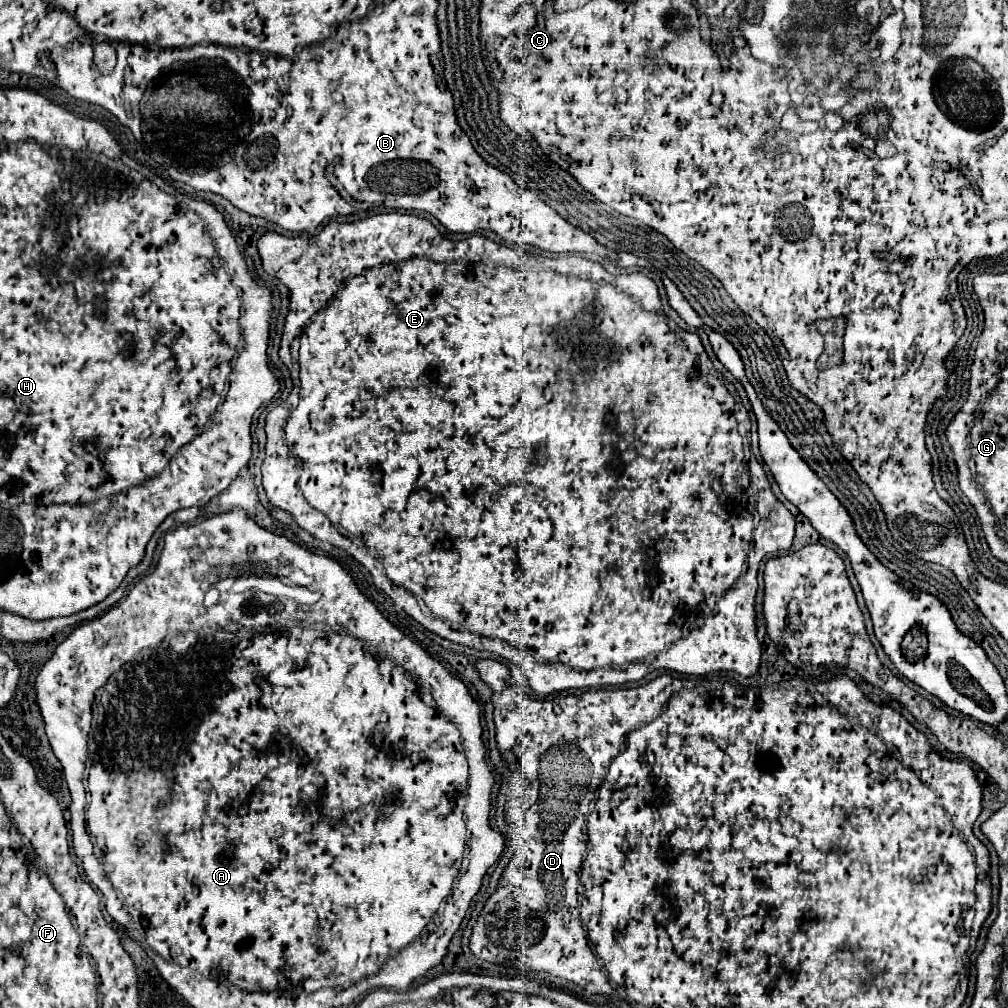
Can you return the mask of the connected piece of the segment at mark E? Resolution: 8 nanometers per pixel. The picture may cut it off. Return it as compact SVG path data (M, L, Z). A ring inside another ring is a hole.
M384 213L384 215L374 215L374 217L368 217L368 219L362 219L362 221L354 221L354 223L336 223L336 221L330 221L330 223L328 223L328 225L326 225L326 227L324 227L324 229L322 229L322 231L320 231L320 233L318 233L318 235L312 235L312 237L294 237L294 239L290 239L290 237L284 237L284 235L280 235L280 233L266 233L266 235L264 235L264 237L260 237L260 241L258 241L258 251L260 251L260 257L262 257L262 263L264 263L264 271L266 271L266 273L270 273L270 275L274 275L274 277L278 277L278 279L280 279L280 281L282 281L282 283L284 283L284 285L286 285L286 287L288 287L288 289L290 289L290 313L288 313L288 317L286 317L286 325L284 325L284 333L282 333L282 345L280 345L280 357L282 357L282 361L284 361L284 363L286 363L286 367L288 367L288 369L290 369L290 373L292 373L292 381L294 381L294 389L292 389L292 393L290 393L290 397L288 397L288 399L286 399L286 401L284 401L284 403L282 403L282 405L278 405L278 407L276 407L276 409L272 409L272 411L270 411L270 413L268 413L268 417L266 417L266 433L268 433L268 443L266 443L266 459L264 459L264 463L262 463L262 485L264 485L264 489L266 489L266 495L268 495L268 499L270 499L270 503L272 503L272 505L274 505L274 507L280 507L280 509L284 509L284 511L288 511L288 513L290 513L290 515L292 515L292 517L294 517L294 519L296 519L296 523L298 523L298 525L300 525L300 527L302 527L302 529L306 529L306 531L308 531L308 533L310 533L310 535L314 535L314 537L316 537L316 539L320 539L320 541L328 541L328 543L332 543L332 545L336 545L336 547L342 547L342 549L344 549L344 551L346 551L346 553L350 553L350 555L352 555L352 557L354 557L354 559L356 559L356 561L360 561L360 563L362 563L362 565L364 565L364 567L366 567L366 569L368 569L368 571L370 571L370 573L372 573L372 577L374 577L374 585L376 585L376 587L378 587L378 589L382 589L382 591L384 591L384 593L386 593L386 595L388 595L388 597L390 597L390 599L392 599L392 601L394 601L394 603L396 603L396 605L400 605L400 607L402 607L402 609L404 609L404 611L406 611L406 613L408 613L408 615L410 615L410 617L414 617L414 619L416 619L416 621L418 621L418 623L420 623L420 625L424 625L424 627L426 627L426 629L428 629L428 631L432 631L432 633L436 633L436 635L440 635L440 637L442 637L442 639L448 639L448 641L452 641L452 643L460 643L460 645L468 645L468 647L474 647L474 649L484 649L484 651L494 651L494 653L498 653L498 641L500 641L500 639L502 639L502 641L504 641L504 642L505 642L505 643L508 643L508 644L507 644L507 645L512 645L512 647L516 647L516 649L522 649L522 651L530 651L530 653L528 653L528 663L526 663L526 671L524 671L524 669L525 669L525 663L524 663L524 665L520 665L520 666L521 666L521 667L522 667L522 668L523 668L523 673L524 673L524 675L525 675L525 676L526 676L526 678L527 678L527 679L528 679L528 682L529 682L529 685L530 685L530 687L532 687L532 689L534 689L534 693L538 693L538 697L546 697L546 695L550 695L550 693L556 693L556 691L566 691L566 689L586 689L586 687L588 687L588 689L592 689L592 687L604 687L604 685L624 685L624 683L634 683L634 681L640 681L640 679L642 679L642 677L644 677L644 675L646 675L646 673L650 673L650 671L654 671L654 669L666 669L666 667L668 667L668 669L672 669L672 671L678 671L678 673L688 673L688 675L706 675L706 673L708 673L708 671L736 671L736 673L740 673L740 675L744 675L744 677L752 677L752 675L754 675L754 673L756 673L756 671L758 671L758 669L760 669L760 659L762 659L762 649L760 649L760 643L758 643L758 637L756 637L756 611L754 611L754 603L756 603L756 591L758 591L758 579L757 579L757 575L758 575L758 567L760 567L760 561L762 561L762 559L764 559L764 557L766 557L766 555L768 555L768 553L776 553L776 551L788 551L788 549L790 549L790 545L792 545L792 537L794 537L794 523L796 523L796 521L794 521L794 515L792 515L792 513L790 513L790 511L788 511L788 509L786 509L786 507L784 507L784 504L783 504L783 503L782 503L782 502L780 502L780 501L779 501L779 500L778 500L778 499L777 499L777 497L776 497L776 496L775 496L775 495L774 495L774 493L773 493L773 492L772 492L772 489L771 489L771 485L770 485L770 483L769 483L769 481L768 481L768 479L767 479L767 476L766 476L766 473L765 473L765 472L764 472L764 470L763 470L763 468L762 468L762 466L761 466L761 464L760 464L760 463L759 463L759 462L758 462L758 461L757 461L757 459L756 459L756 461L751 461L751 458L752 458L752 456L754 456L754 455L753 455L753 453L752 453L752 451L751 451L751 445L750 445L750 442L749 442L749 440L748 440L748 439L747 439L747 438L744 438L744 437L742 437L742 436L741 436L741 435L740 435L740 434L739 434L739 433L738 433L738 431L736 431L736 417L734 417L734 397L732 397L732 395L730 395L730 393L728 393L728 389L726 389L726 387L724 387L724 385L722 385L722 381L720 381L720 379L718 379L718 377L714 377L714 375L712 375L712 373L710 373L710 371L708 371L708 369L706 369L706 367L704 367L704 365L702 365L702 363L700 363L700 361L698 361L698 357L692 357L692 353L688 353L688 349L686 349L686 345L684 345L684 341L682 341L682 339L680 339L680 335L678 335L678 333L674 333L674 331L672 331L672 329L670 329L670 327L668 327L668 323L666 323L666 319L664 319L664 317L662 317L662 315L656 315L656 313L664 313L664 311L662 311L662 307L660 307L660 295L658 295L658 287L656 287L656 283L654 283L654 281L652 281L652 279L650 279L650 277L646 277L646 275L642 275L642 273L630 273L630 275L612 275L612 273L608 273L608 271L606 271L606 269L604 269L604 267L602 267L602 265L600 265L600 263L594 263L594 261L591 261L591 260L588 260L588 259L582 259L582 257L574 257L574 255L570 255L570 257L558 257L558 259L552 259L552 257L544 257L544 255L534 255L534 253L526 253L526 251L524 251L524 257L522 257L522 261L520 261L520 255L518 255L518 251L514 251L514 249L510 249L510 247L506 247L506 245L500 245L500 243L494 243L494 241L490 241L490 239L486 239L486 237L484 237L484 235L472 235L472 237L468 237L468 239L464 239L464 241L450 241L450 239L444 239L444 237L442 237L442 235L440 235L440 233L438 233L438 229L436 229L436 227L434 227L434 225L432 225L432 223L430 223L430 221L428 221L428 219L422 219L422 217L416 217L416 215L402 215L402 213ZM298 335L300 335L300 359L298 359L298 361L300 361L300 379L298 379L298 361L296 361L296 359L292 359L292 355L290 355L290 343L292 343L292 341L294 341L294 337L298 337ZM660 517L662 517L662 521L664 521L664 523L666 523L666 535L664 535L664 537L662 537L662 535L660 535L660 537L658 537L658 531L660 531ZM652 535L656 535L656 537L654 537L654 541L650 541L650 545L652 545L652 543L654 543L654 549L650 549L650 551L654 551L654 555L650 555L650 551L648 551L648 545L646 545L646 543L648 543L648 541L642 541L642 537L646 537L646 539L648 539L648 537L652 537ZM648 563L654 563L654 565L656 565L656 567L654 567L654 569L656 569L656 571L658 571L658 583L654 583L654 585L652 585L652 587L646 587L646 579L644 579L644 575L646 575L646 571L644 571L644 569L646 569L646 567L644 567L644 565L648 565ZM668 645L672 645L672 647L670 647L670 649L668 649L668 651L664 651L664 653L660 653L660 657L648 657L648 655L652 655L652 653L658 653L658 651L662 651L662 649L666 649L666 647L668 647ZM531 653L534 653L534 655L536 655L536 657L538 657L538 659L542 659L542 661L560 661L560 663L539 663L539 662L537 662L537 661L536 661L536 660L535 660L535 659L534 659L534 657L532 657L532 654L531 654ZM616 665L624 665L624 669L598 669L598 667L616 667Z

